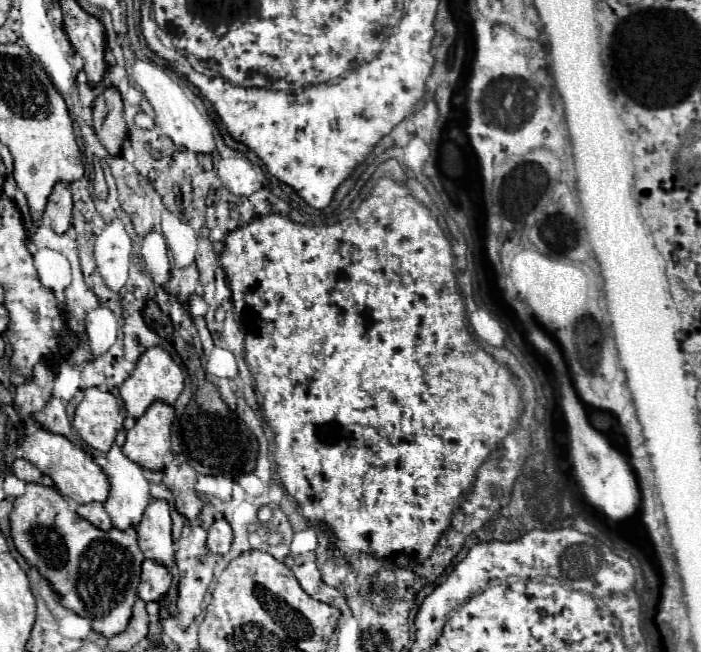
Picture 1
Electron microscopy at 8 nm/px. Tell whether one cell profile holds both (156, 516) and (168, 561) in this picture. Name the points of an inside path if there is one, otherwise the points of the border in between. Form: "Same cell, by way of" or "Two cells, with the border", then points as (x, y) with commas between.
Same cell, by way of (159, 542)

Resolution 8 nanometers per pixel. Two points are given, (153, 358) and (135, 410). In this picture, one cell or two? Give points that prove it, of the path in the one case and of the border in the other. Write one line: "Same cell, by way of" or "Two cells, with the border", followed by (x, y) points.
Same cell, by way of (153, 373), (144, 398)

